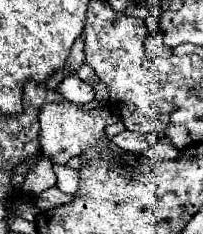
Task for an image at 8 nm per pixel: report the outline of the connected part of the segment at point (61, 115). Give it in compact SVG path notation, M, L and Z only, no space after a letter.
M62 101L62 103L44 103L40 109L40 147L42 153L46 157L50 157L54 163L58 165L66 165L72 157L80 155L82 151L86 151L88 147L96 147L96 149L112 149L116 151L116 147L112 145L112 141L106 137L104 129L106 125L110 125L114 119L114 113L106 111L106 109L94 109L94 111L82 111L78 109L74 103L70 101Z

